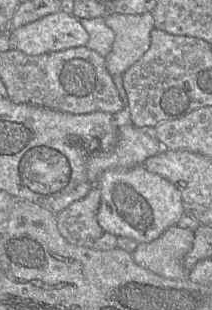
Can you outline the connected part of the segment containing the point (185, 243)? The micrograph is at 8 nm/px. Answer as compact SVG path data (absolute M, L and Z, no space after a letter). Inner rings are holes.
M174 225L149 243L138 243L131 255L139 266L168 279L188 277L183 261L191 249L194 232Z

